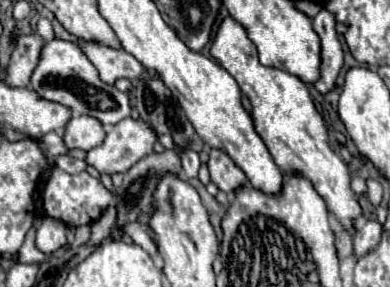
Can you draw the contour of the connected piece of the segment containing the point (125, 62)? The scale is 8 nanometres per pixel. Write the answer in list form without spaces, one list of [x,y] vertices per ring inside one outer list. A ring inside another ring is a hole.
[[[79,38],[79,48],[97,68],[99,78],[105,84],[115,84],[119,78],[137,80],[145,72],[143,64],[131,54],[127,54],[123,48],[111,48],[95,40],[83,40],[83,38]]]

